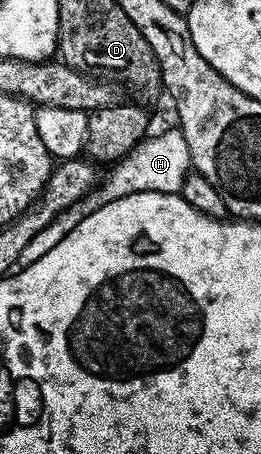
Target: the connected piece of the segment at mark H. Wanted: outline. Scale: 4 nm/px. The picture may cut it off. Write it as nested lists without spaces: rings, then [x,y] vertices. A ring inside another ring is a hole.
[[[171,127],[167,133],[162,133],[159,137],[154,136],[147,136],[141,145],[138,145],[131,153],[126,154],[118,161],[111,168],[114,170],[107,177],[105,174],[97,188],[87,193],[77,205],[73,205],[72,208],[61,213],[51,225],[44,227],[44,231],[40,231],[40,235],[32,235],[28,247],[24,247],[24,251],[20,251],[18,265],[31,265],[36,263],[36,259],[48,255],[48,251],[52,251],[56,247],[56,243],[60,243],[60,239],[64,239],[64,235],[68,235],[68,231],[72,231],[76,227],[76,223],[80,223],[84,217],[92,211],[96,211],[101,205],[107,205],[109,201],[144,191],[178,193],[187,174],[192,169],[188,143],[184,139],[182,130],[177,127]]]

